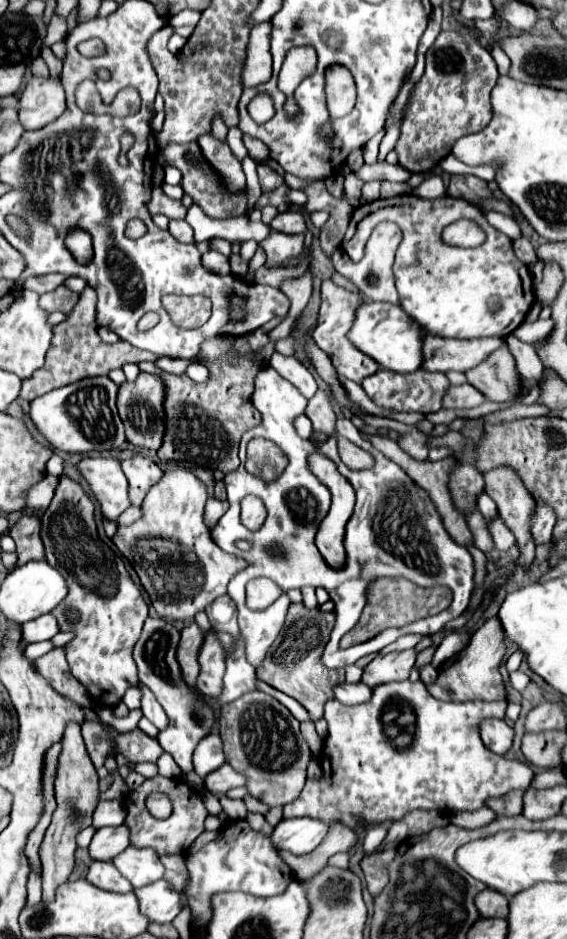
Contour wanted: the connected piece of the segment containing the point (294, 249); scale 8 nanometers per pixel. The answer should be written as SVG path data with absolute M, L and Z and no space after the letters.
M271 228L271 234L259 243L265 252L267 252L267 266L275 268L289 256L301 254L301 248L304 247L304 235L288 235L277 232Z

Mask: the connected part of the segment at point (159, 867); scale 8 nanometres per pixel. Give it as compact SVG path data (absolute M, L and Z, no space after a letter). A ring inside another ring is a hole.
M129 846L117 858L113 858L117 870L133 884L133 888L143 888L163 878L165 868L151 848L133 848Z

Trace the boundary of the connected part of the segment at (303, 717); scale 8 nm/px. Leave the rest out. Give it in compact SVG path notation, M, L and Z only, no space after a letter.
M257 682L257 688L261 688L263 692L267 692L269 696L273 696L273 698L277 698L281 704L285 704L289 710L291 710L291 714L299 720L299 722L307 722L307 720L311 720L309 718L309 712L305 712L305 708L297 702L297 700L293 700L291 696L287 696L287 694L281 694L279 690L273 690L271 686L267 686L265 682Z

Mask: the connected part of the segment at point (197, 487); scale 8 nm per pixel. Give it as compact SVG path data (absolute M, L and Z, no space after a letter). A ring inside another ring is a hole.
M187 468L167 470L143 500L143 518L131 526L119 526L115 546L133 564L153 608L165 620L191 622L215 598L227 594L231 574L245 568L245 560L229 558L213 540L203 522L207 502L205 484Z

